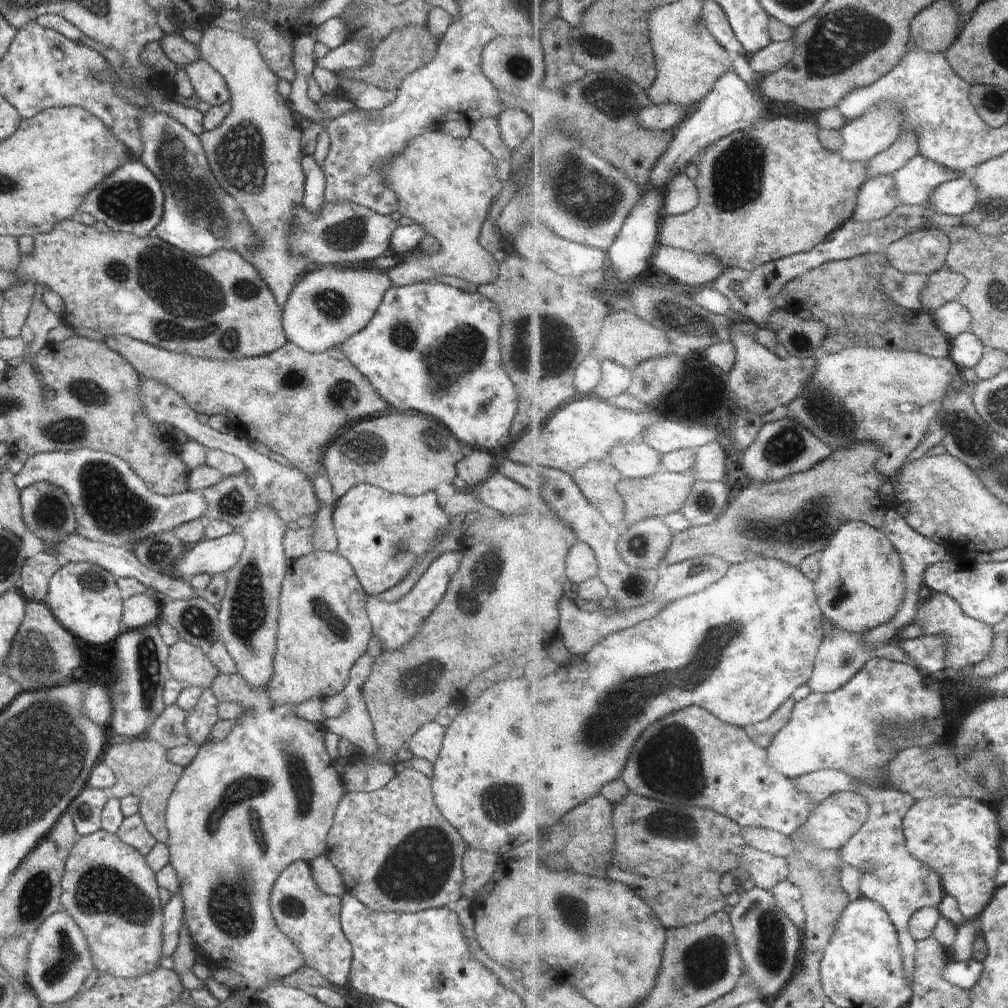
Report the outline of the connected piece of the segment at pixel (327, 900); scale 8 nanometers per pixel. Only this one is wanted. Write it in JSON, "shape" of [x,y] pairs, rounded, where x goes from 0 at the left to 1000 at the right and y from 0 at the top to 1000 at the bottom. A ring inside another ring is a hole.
{"shape":[[[290,855],[278,867],[268,887],[268,900],[274,920],[290,933],[302,956],[317,964],[329,978],[341,978],[346,972],[350,942],[338,921],[338,891],[319,885],[307,856]]]}

